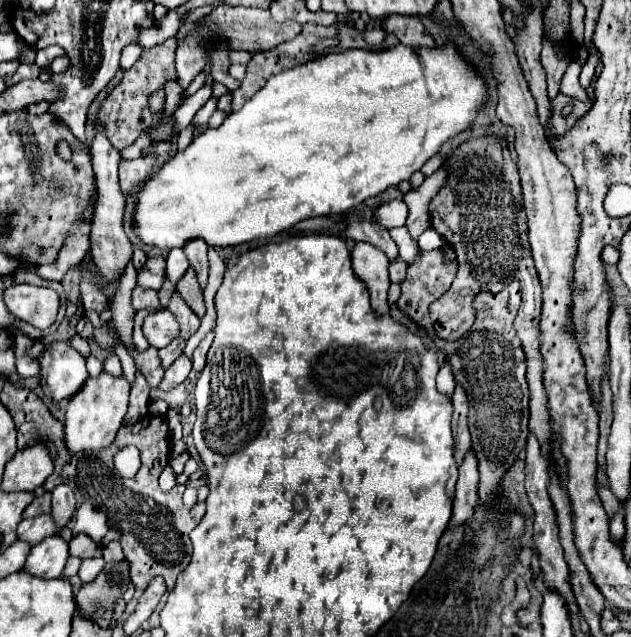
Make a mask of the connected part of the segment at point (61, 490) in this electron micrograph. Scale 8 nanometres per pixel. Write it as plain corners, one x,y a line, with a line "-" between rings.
67,484
55,486
51,514
55,516
57,526
63,528
69,522
69,518
73,516
73,512
75,512
75,496
73,496
73,490

